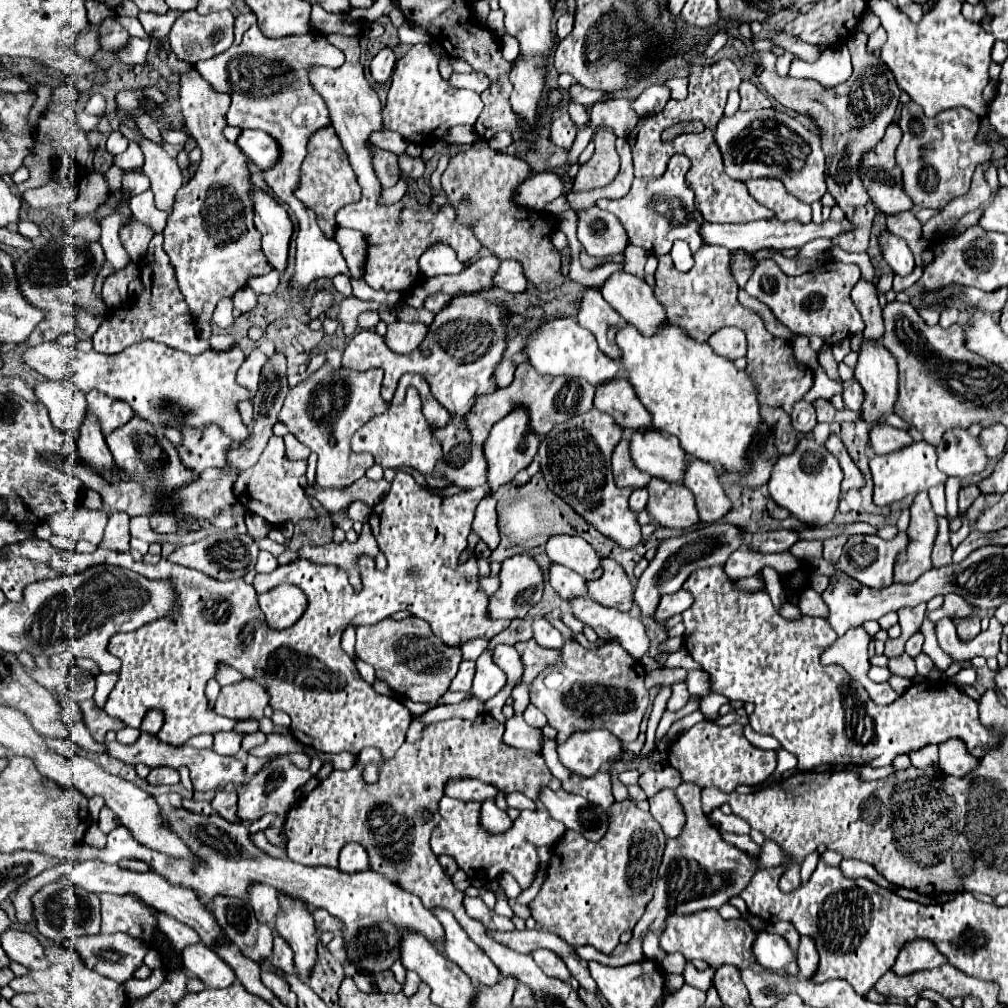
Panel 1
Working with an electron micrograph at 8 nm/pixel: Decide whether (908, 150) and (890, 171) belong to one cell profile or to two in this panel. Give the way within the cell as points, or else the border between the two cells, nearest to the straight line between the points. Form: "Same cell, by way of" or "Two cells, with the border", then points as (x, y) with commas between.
Two cells, with the border (898, 122), (902, 131), (902, 139), (896, 150), (896, 160), (897, 165), (902, 169), (904, 188), (911, 196), (914, 204)

